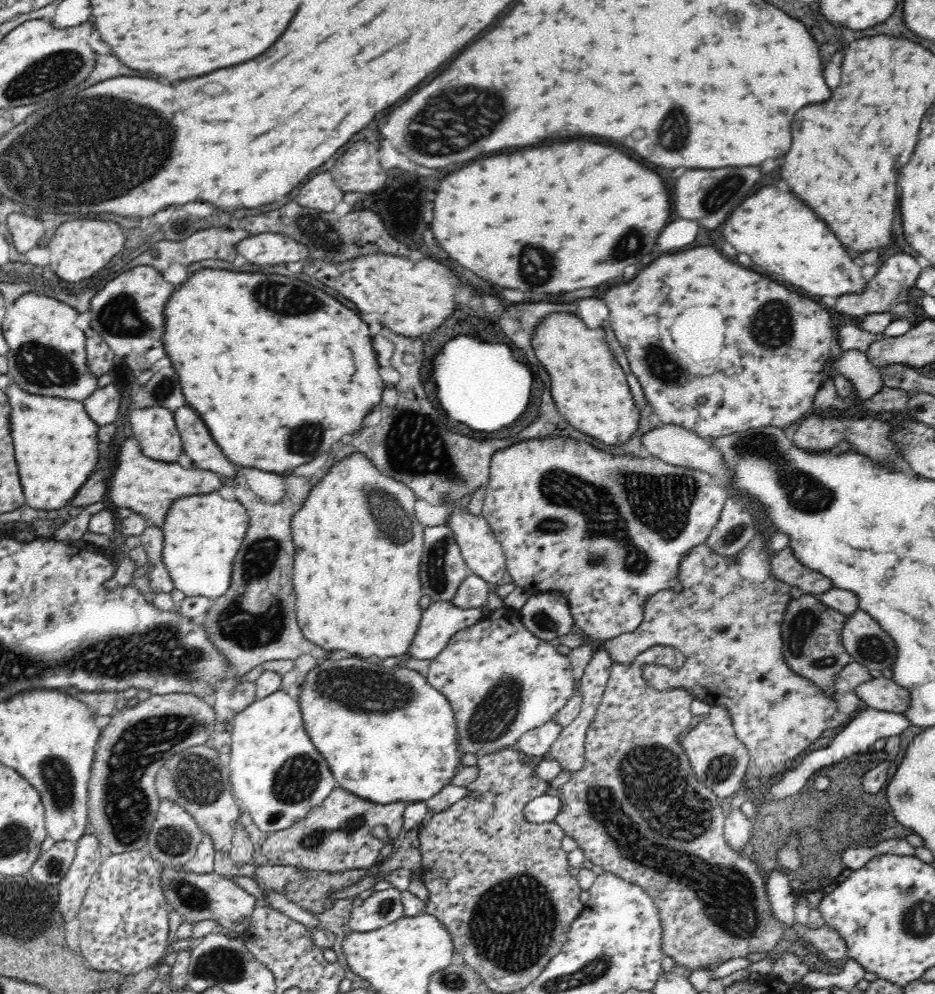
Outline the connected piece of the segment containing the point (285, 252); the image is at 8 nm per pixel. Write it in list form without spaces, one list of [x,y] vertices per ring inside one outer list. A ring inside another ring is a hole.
[[[262,232],[246,236],[236,245],[237,254],[252,264],[260,266],[278,266],[281,262],[300,262],[310,258],[310,249],[296,239],[274,232]]]

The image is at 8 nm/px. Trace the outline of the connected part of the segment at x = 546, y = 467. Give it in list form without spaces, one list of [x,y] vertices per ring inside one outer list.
[[[564,436],[532,438],[532,440],[518,442],[516,446],[496,450],[490,458],[485,494],[484,506],[480,514],[488,521],[492,533],[496,535],[496,539],[504,551],[506,570],[512,577],[512,582],[515,586],[520,586],[527,596],[558,592],[566,597],[566,603],[572,613],[572,621],[582,630],[582,636],[588,642],[607,641],[620,636],[620,634],[634,632],[643,621],[644,605],[653,594],[664,590],[664,588],[675,586],[680,590],[680,582],[675,584],[675,577],[682,556],[694,546],[704,543],[704,540],[708,538],[708,534],[716,526],[728,498],[726,486],[702,470],[672,466],[652,455],[642,458],[630,454],[622,454],[622,456],[608,454],[607,451],[600,450],[586,441],[580,442],[580,440],[572,440],[572,438],[564,438]]]

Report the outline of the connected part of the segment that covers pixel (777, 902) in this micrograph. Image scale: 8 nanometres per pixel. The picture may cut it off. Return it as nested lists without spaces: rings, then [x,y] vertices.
[[[774,870],[766,881],[766,894],[773,915],[786,925],[794,925],[794,903],[796,898],[790,889],[790,880],[780,870]]]

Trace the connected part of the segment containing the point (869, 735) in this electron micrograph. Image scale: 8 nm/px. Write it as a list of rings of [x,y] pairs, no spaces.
[[[868,706],[860,708],[847,722],[846,726],[834,736],[828,746],[822,749],[816,749],[810,754],[807,754],[802,763],[795,769],[791,771],[786,770],[784,774],[781,775],[781,779],[771,786],[771,792],[775,796],[775,800],[782,800],[782,798],[786,798],[786,796],[798,795],[798,792],[802,790],[808,778],[810,778],[814,772],[820,770],[820,768],[842,762],[848,757],[859,753],[861,750],[866,750],[875,740],[880,740],[880,738],[886,739],[888,736],[894,736],[894,734],[902,734],[908,726],[910,726],[910,721],[900,713],[884,712]]]

